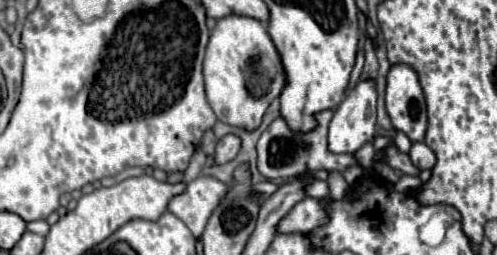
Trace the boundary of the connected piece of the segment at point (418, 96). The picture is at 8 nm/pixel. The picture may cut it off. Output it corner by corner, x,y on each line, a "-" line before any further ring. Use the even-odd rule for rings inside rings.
405,63
391,65
387,73
387,113
397,131
403,131
411,141
423,141
427,129
425,97
419,75

